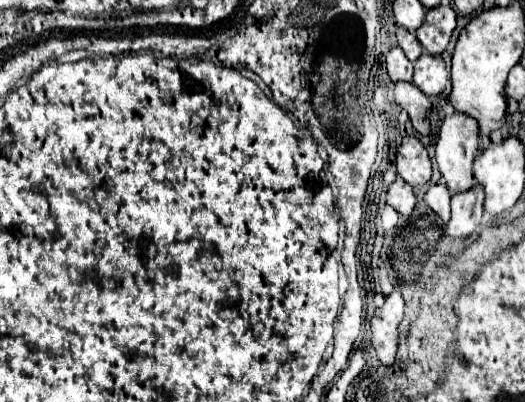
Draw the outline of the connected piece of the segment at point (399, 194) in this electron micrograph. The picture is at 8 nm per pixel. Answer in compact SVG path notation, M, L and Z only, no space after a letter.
M398 178L388 188L388 204L394 206L400 214L410 216L412 210L414 210L414 202L416 202L416 196L412 192L412 186L408 182L404 182L402 178Z

